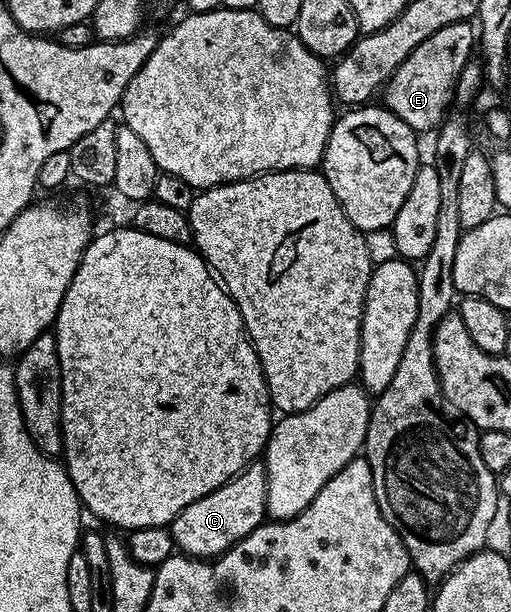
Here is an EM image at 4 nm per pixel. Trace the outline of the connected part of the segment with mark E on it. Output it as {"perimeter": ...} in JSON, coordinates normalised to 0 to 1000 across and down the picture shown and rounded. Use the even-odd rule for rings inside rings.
{"perimeter":[[[922,36],[875,39],[830,64],[787,100],[748,145],[750,170],[773,191],[787,194],[808,216],[847,212],[865,196],[877,168],[883,170],[890,139],[904,109],[932,77],[932,51]]]}

